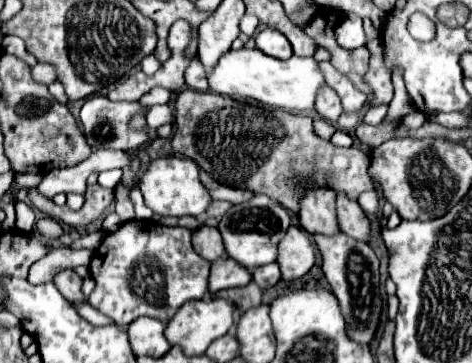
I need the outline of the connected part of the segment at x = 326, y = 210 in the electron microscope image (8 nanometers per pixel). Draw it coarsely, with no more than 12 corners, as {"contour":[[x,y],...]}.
{"contour":[[307,188],[299,224],[309,234],[339,232],[335,190]]}

